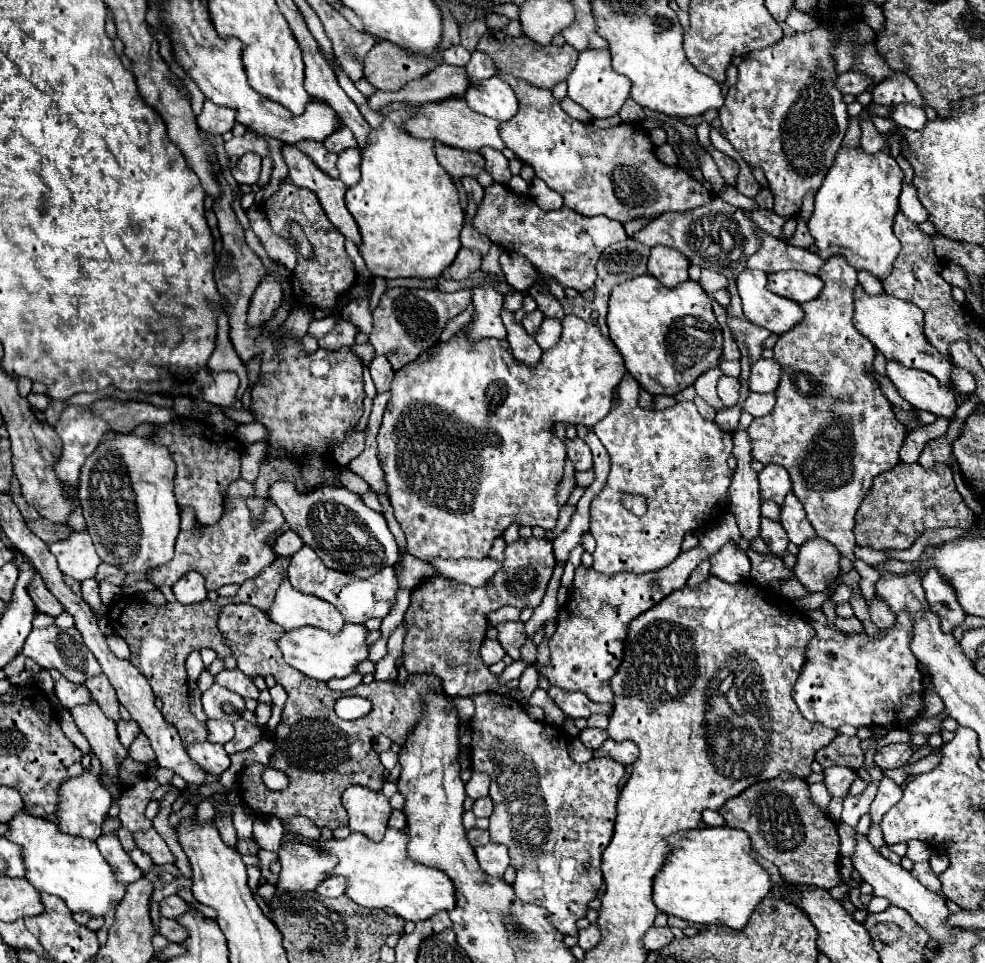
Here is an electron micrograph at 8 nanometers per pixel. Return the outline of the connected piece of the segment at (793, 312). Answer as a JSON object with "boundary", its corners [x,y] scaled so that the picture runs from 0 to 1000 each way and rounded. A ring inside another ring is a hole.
{"boundary":[[[757,278],[749,287],[749,303],[755,316],[755,328],[784,347],[792,349],[816,332],[812,316],[780,303],[778,285],[772,280]]]}

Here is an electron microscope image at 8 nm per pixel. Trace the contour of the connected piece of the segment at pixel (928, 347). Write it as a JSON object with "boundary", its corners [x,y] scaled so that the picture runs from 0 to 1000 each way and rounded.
{"boundary":[[[869,297],[867,301],[867,339],[871,345],[875,345],[897,370],[899,374],[910,374],[920,382],[938,384],[954,395],[956,401],[964,403],[966,395],[966,374],[958,368],[954,368],[944,355],[940,355],[938,349],[938,328],[932,318],[920,312],[912,312],[908,307],[881,307],[875,297]]]}

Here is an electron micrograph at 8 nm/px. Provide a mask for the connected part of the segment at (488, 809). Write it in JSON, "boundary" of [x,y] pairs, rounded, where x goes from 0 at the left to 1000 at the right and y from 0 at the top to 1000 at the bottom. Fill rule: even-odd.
{"boundary":[[[491,827],[491,829],[483,831],[479,843],[481,843],[483,849],[495,849],[499,845],[499,831],[497,831],[497,827]]]}

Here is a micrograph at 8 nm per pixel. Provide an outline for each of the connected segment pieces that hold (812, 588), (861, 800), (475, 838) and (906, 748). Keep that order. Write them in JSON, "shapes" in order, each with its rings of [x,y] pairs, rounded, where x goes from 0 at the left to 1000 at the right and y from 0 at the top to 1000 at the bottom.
{"shapes":[[[[820,561],[816,567],[812,567],[810,584],[804,594],[822,617],[837,615],[853,598],[851,582],[853,573],[841,561]]],[[[891,812],[883,814],[877,820],[877,825],[873,825],[873,827],[859,827],[857,829],[857,841],[855,841],[855,854],[867,860],[871,856],[873,847],[877,847],[881,843],[881,839],[889,827],[889,820],[891,820]]],[[[481,860],[481,862],[475,862],[475,874],[481,879],[481,881],[485,881],[485,879],[489,879],[489,876],[493,876],[495,872],[497,872],[497,868],[495,868],[495,862],[485,862],[485,860]]],[[[920,771],[920,773],[902,773],[902,775],[893,777],[893,779],[889,779],[887,793],[891,798],[895,798],[895,800],[899,800],[899,798],[914,798],[926,785],[926,777],[924,775],[926,775],[924,771]]]]}

